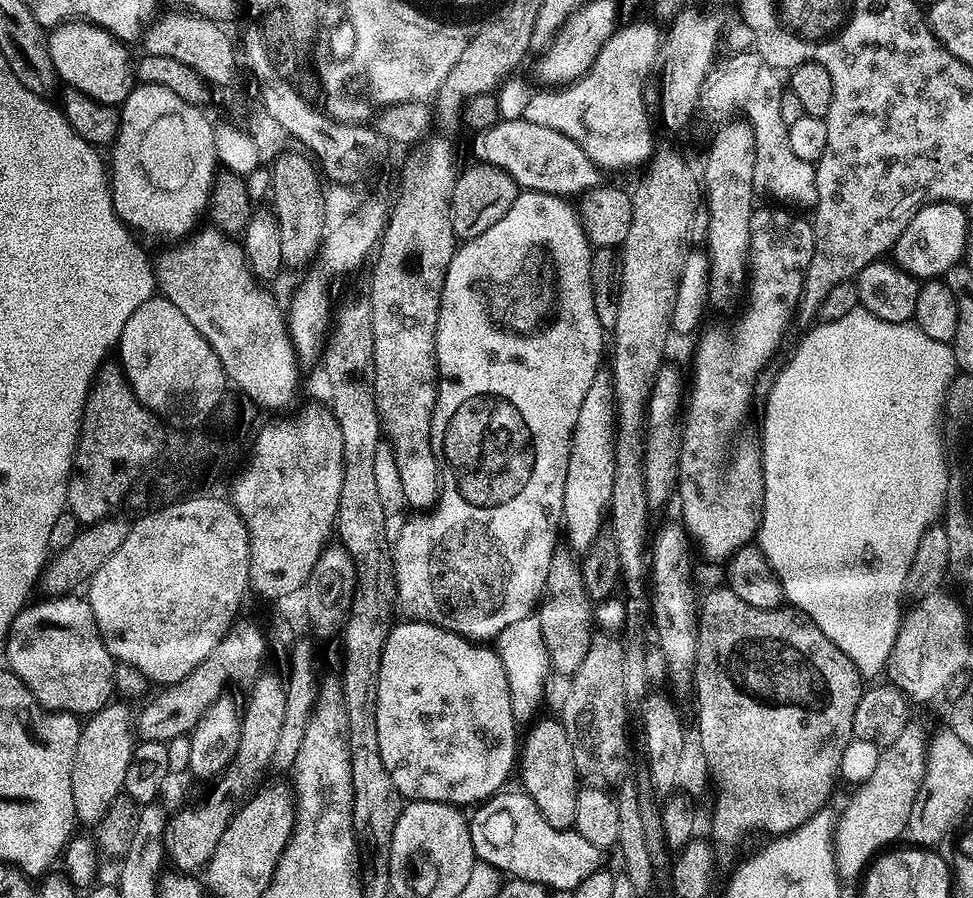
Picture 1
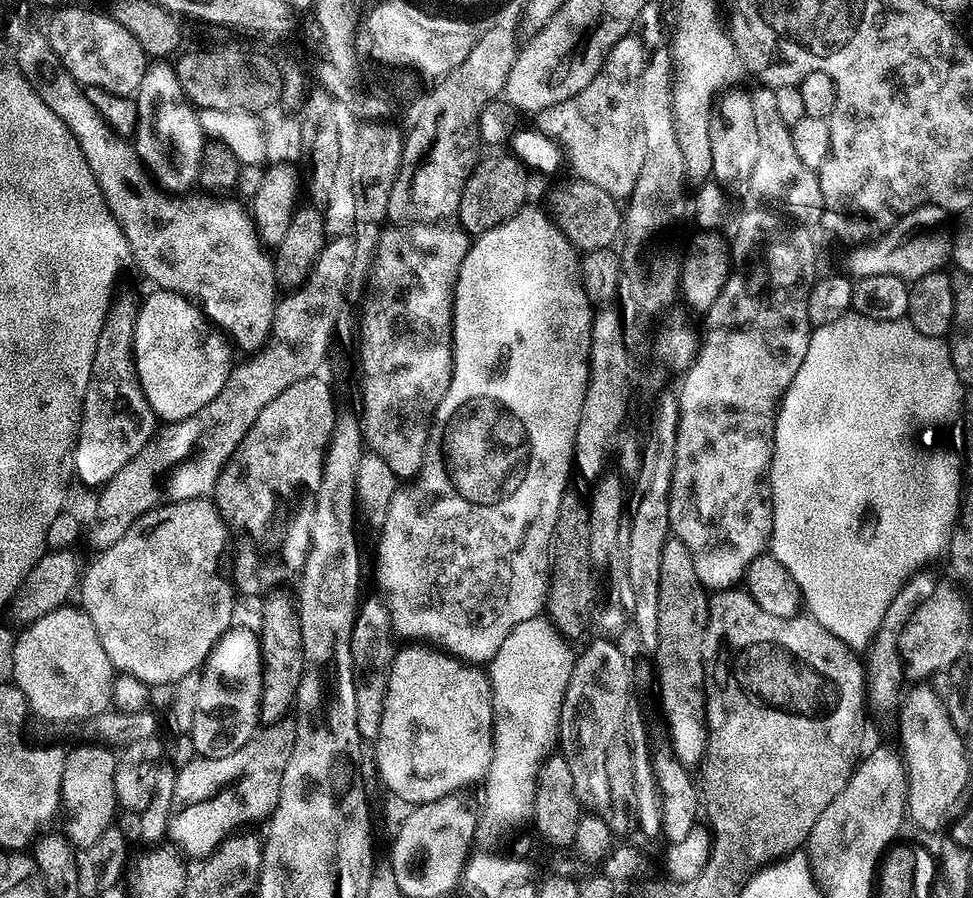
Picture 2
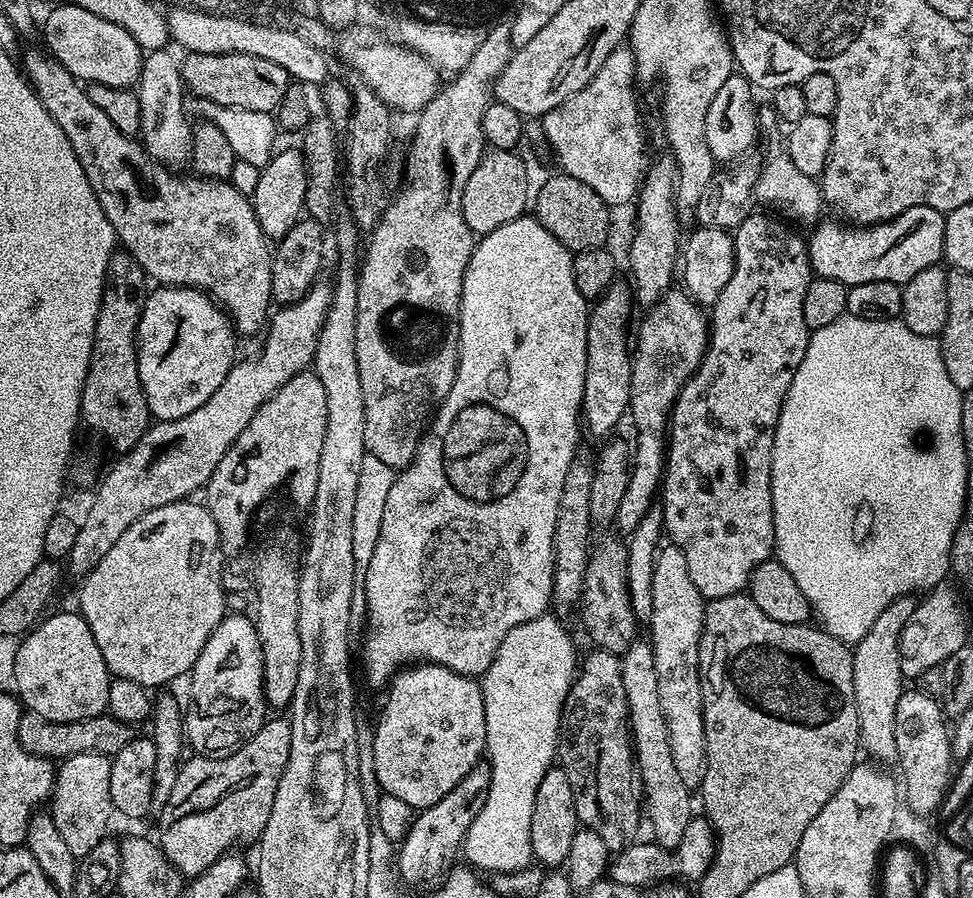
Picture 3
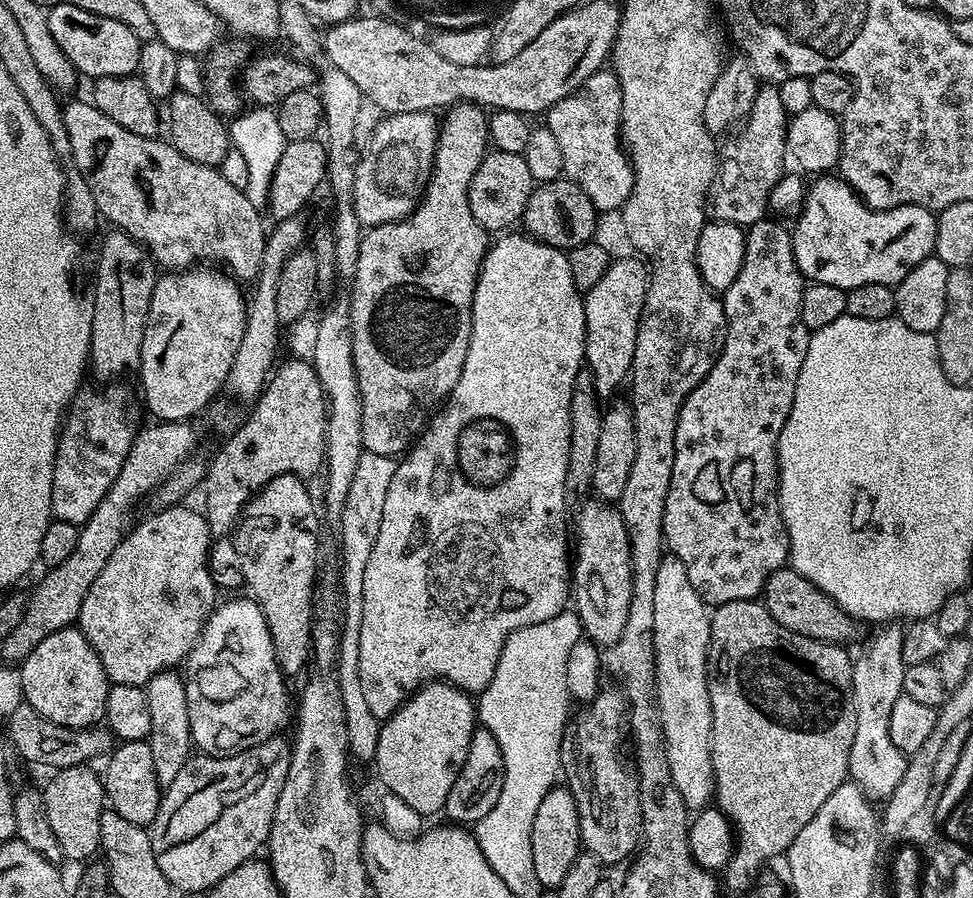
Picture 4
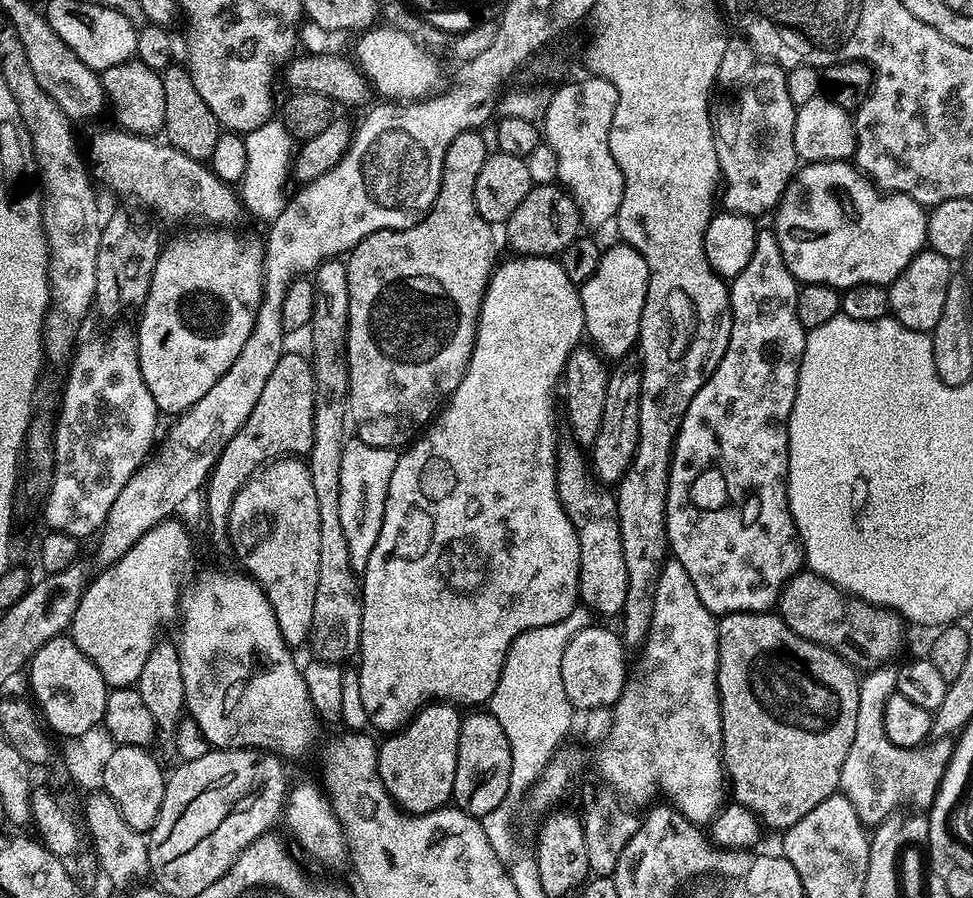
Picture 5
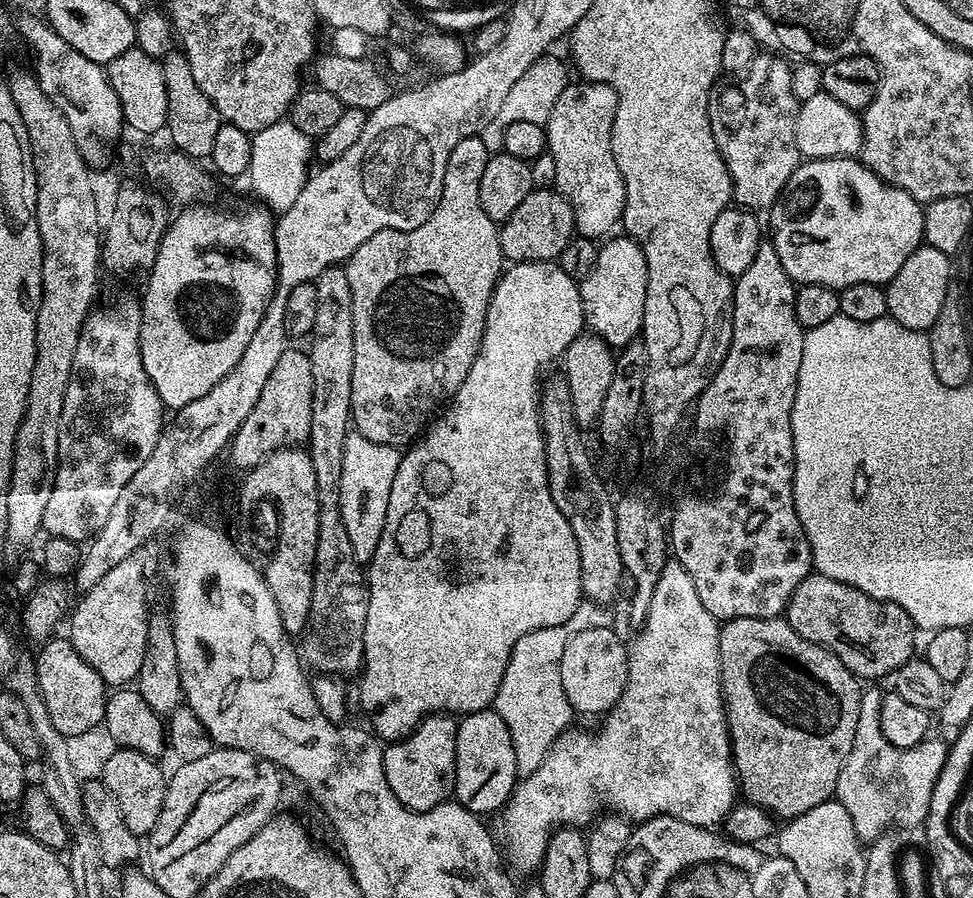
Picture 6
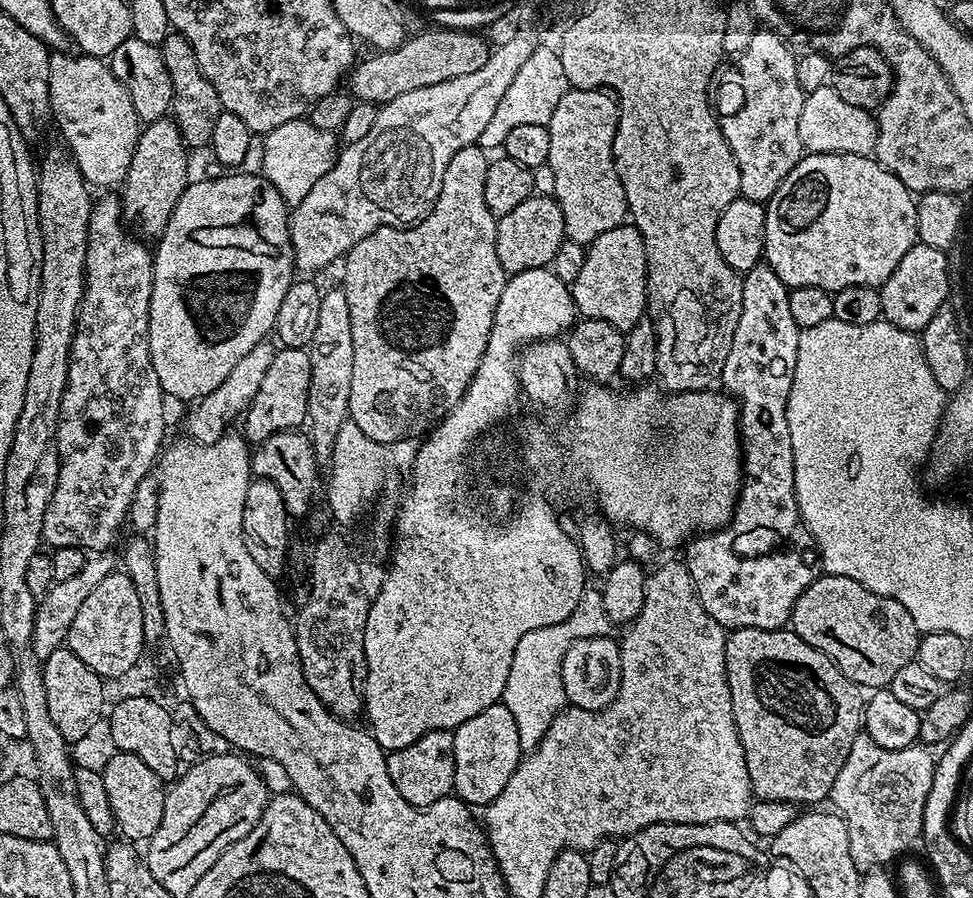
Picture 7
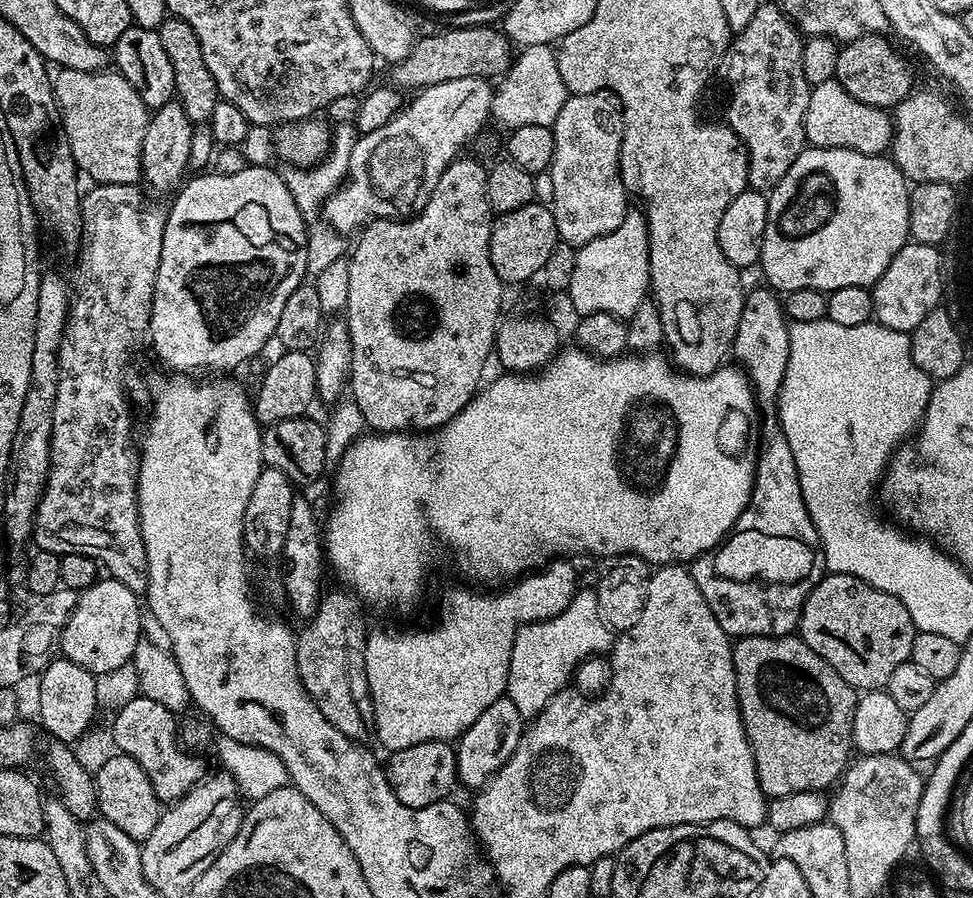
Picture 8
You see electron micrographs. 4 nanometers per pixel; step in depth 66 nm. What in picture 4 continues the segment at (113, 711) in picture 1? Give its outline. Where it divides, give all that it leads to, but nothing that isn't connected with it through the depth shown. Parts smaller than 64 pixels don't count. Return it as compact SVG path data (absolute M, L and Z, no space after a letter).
M79 764L73 768L62 768L48 785L42 788L46 818L50 818L50 827L54 829L54 838L64 851L64 860L93 859L92 855L100 852L100 819L106 810L104 781L101 773L92 769L92 766Z

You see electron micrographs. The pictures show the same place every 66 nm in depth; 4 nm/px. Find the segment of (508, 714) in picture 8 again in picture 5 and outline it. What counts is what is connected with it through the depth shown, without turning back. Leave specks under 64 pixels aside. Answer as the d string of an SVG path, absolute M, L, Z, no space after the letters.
M472 710L460 721L458 766L454 770L451 803L467 816L482 818L506 798L510 790L510 744L502 726L487 710Z

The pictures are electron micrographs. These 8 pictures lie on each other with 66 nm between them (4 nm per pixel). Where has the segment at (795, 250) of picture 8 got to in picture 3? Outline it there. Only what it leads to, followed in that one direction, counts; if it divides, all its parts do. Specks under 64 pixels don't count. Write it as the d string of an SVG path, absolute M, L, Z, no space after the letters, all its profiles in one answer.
M919 204L885 224L852 227L844 222L817 223L811 229L812 236L807 237L813 273L849 286L875 280L886 280L901 286L908 284L914 274L935 268L944 260L944 217L945 213L934 210L929 204Z

